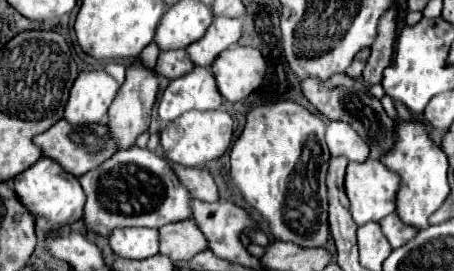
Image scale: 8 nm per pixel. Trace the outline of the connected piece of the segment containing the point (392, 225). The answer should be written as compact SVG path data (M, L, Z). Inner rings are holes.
M398 214L386 216L386 220L380 222L380 228L382 228L382 232L388 238L388 242L390 242L392 248L398 248L398 246L406 244L408 240L412 240L418 234L418 232L414 232L414 228L402 224L402 220L398 218Z

